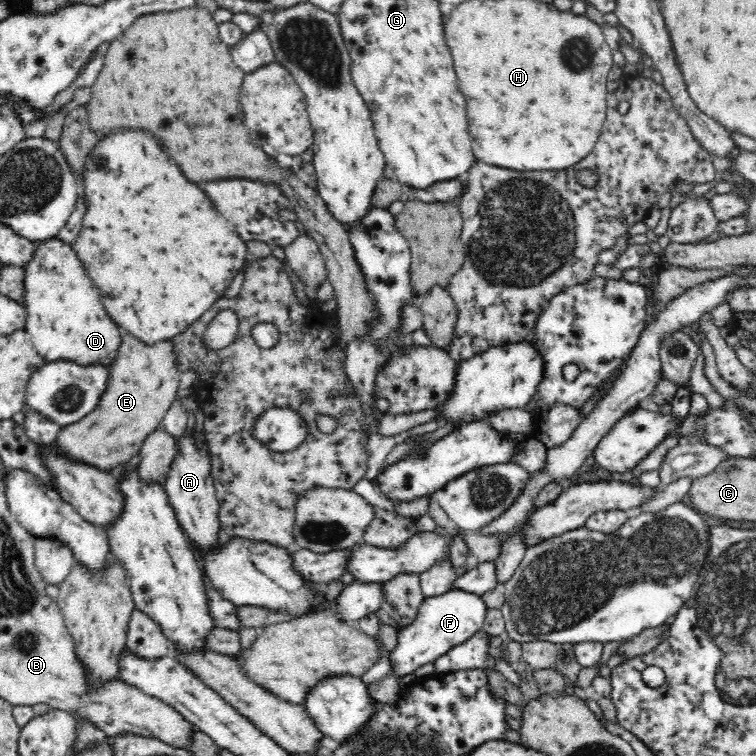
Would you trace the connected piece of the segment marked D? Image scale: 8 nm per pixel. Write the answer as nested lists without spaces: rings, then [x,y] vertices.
[[[57,236],[34,241],[32,259],[22,268],[25,291],[22,304],[26,308],[25,328],[30,343],[34,345],[38,354],[47,361],[73,360],[78,364],[113,363],[123,331],[114,323],[114,320],[111,320],[95,284],[87,277],[86,270],[71,247],[71,243],[62,241]]]

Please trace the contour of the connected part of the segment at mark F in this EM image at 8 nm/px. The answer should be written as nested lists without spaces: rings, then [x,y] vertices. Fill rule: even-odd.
[[[460,589],[424,598],[414,622],[399,631],[398,646],[390,652],[391,670],[395,676],[399,678],[414,673],[416,668],[434,662],[457,644],[466,642],[483,628],[488,609],[479,594]]]

